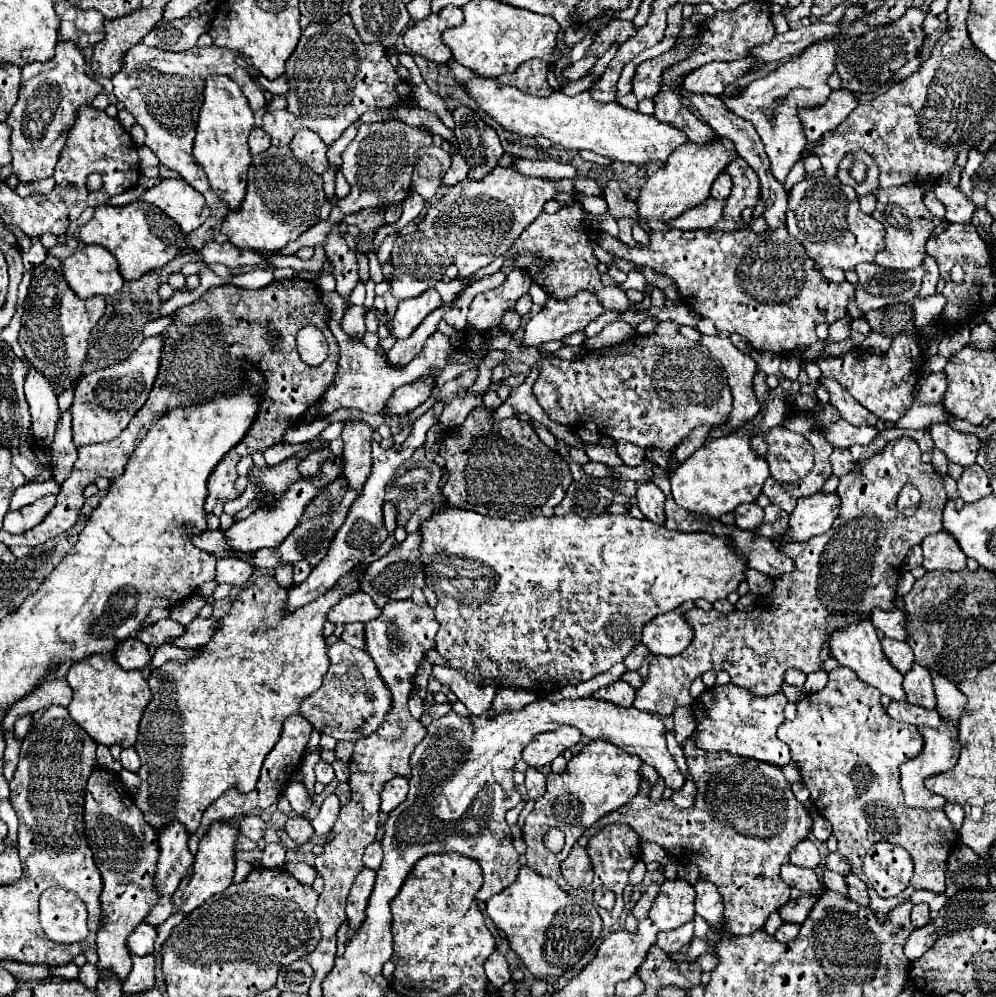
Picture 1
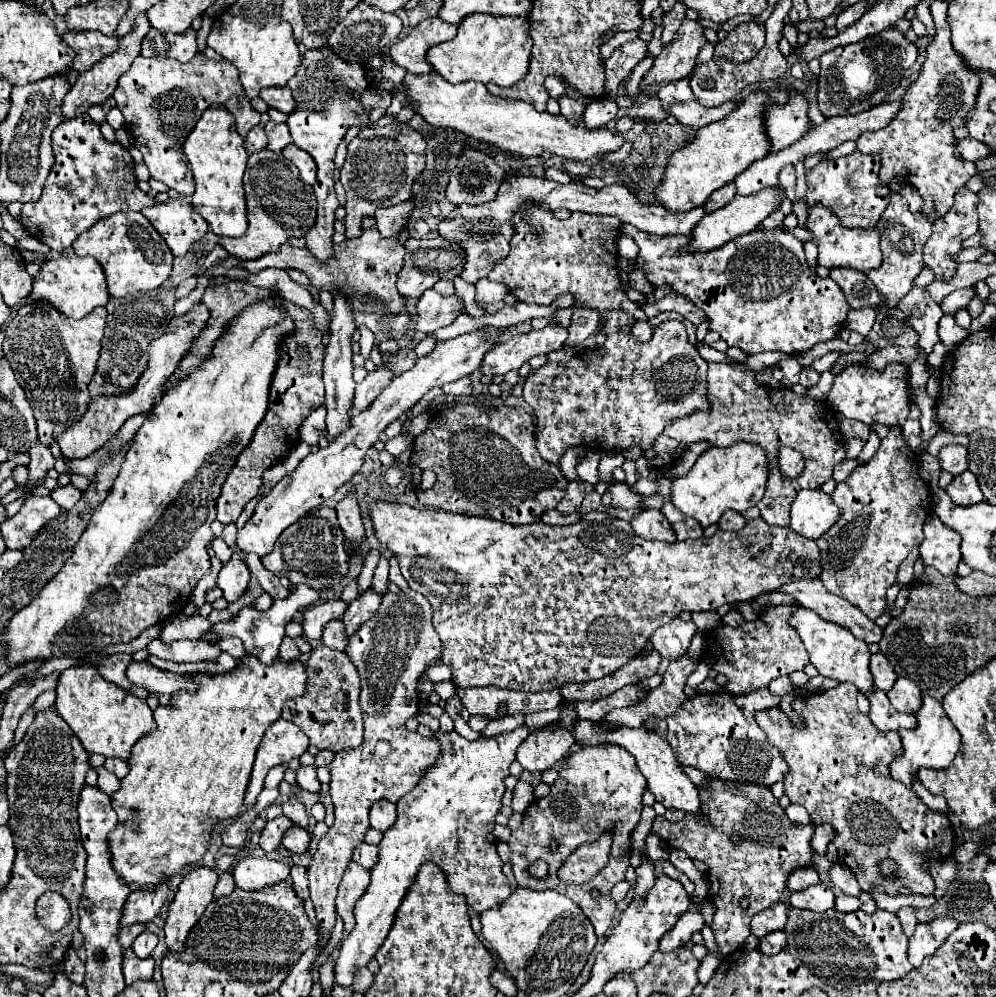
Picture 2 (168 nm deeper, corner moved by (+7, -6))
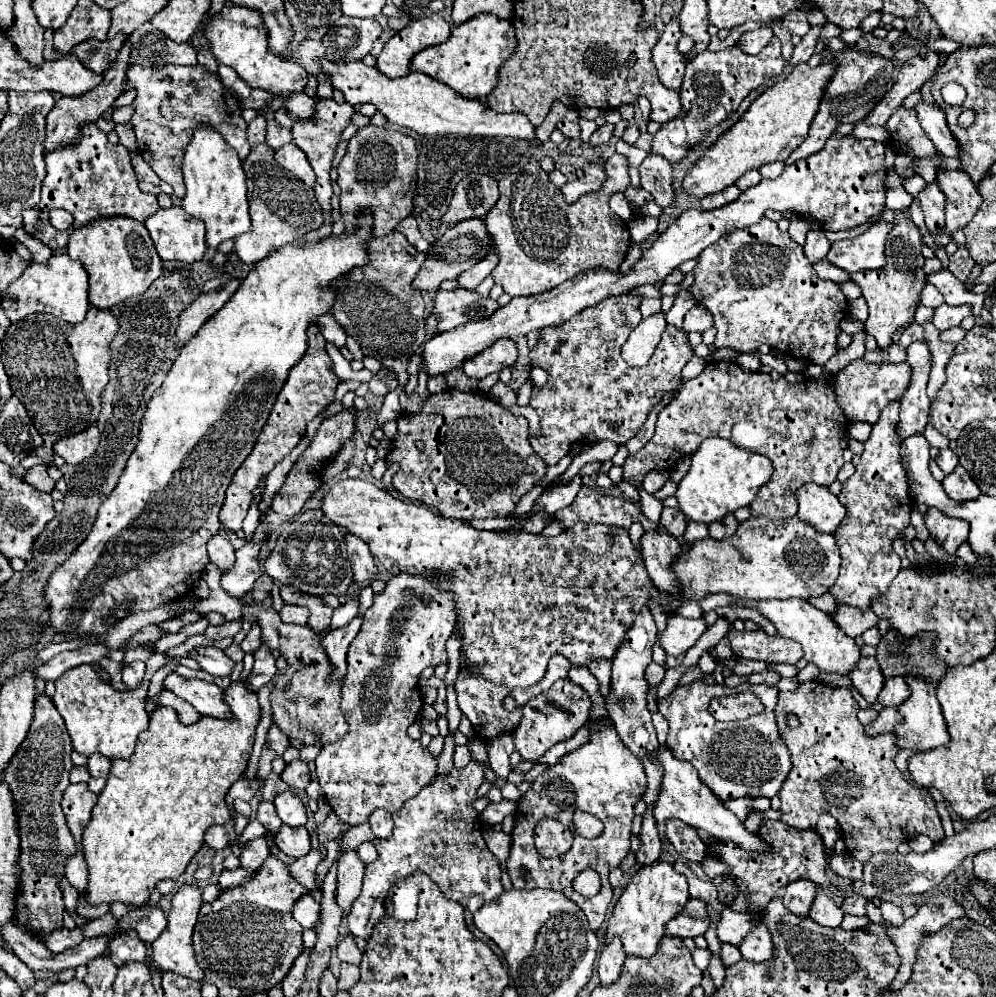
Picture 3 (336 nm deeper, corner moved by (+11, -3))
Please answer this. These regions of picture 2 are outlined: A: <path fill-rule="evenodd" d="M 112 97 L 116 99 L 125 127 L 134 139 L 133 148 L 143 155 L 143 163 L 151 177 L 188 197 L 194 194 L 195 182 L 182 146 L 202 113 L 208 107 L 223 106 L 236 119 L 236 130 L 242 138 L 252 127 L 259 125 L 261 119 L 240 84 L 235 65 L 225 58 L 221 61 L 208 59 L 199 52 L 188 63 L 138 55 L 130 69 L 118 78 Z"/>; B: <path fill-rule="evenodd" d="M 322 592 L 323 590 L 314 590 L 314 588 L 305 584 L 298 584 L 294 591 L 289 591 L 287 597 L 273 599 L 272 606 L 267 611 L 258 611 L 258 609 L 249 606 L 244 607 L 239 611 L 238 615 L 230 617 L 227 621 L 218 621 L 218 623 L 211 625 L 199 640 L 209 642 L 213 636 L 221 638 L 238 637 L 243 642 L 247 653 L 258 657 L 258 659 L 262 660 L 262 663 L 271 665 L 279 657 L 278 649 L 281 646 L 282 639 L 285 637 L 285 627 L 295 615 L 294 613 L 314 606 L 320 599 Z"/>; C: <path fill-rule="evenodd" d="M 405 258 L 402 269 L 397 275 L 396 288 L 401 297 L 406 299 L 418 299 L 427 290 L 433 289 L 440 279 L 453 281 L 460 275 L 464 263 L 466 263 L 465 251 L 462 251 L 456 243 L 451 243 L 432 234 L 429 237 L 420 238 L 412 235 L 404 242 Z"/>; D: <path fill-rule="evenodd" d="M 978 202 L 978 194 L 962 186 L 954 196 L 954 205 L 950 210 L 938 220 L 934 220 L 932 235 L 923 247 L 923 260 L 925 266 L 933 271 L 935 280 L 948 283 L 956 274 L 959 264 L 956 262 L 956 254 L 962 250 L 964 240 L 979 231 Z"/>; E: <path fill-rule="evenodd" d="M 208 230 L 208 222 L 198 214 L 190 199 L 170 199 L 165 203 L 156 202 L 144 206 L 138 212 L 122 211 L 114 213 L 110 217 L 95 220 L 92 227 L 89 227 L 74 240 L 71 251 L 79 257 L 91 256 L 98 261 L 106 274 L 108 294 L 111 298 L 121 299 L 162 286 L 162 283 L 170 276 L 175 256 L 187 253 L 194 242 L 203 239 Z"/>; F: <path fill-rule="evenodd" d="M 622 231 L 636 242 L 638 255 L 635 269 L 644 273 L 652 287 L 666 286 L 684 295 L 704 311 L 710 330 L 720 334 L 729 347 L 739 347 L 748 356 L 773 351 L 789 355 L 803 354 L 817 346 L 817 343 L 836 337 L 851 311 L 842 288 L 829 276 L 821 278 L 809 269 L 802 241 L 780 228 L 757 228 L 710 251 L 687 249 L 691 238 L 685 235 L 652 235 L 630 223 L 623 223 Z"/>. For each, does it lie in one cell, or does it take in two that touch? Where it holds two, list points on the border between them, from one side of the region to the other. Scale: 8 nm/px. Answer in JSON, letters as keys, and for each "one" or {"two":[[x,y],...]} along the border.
{"A":"one","B":"one","C":"one","D":"one","E":{"two":[[141,211],[159,234],[174,256]]},"F":"one"}

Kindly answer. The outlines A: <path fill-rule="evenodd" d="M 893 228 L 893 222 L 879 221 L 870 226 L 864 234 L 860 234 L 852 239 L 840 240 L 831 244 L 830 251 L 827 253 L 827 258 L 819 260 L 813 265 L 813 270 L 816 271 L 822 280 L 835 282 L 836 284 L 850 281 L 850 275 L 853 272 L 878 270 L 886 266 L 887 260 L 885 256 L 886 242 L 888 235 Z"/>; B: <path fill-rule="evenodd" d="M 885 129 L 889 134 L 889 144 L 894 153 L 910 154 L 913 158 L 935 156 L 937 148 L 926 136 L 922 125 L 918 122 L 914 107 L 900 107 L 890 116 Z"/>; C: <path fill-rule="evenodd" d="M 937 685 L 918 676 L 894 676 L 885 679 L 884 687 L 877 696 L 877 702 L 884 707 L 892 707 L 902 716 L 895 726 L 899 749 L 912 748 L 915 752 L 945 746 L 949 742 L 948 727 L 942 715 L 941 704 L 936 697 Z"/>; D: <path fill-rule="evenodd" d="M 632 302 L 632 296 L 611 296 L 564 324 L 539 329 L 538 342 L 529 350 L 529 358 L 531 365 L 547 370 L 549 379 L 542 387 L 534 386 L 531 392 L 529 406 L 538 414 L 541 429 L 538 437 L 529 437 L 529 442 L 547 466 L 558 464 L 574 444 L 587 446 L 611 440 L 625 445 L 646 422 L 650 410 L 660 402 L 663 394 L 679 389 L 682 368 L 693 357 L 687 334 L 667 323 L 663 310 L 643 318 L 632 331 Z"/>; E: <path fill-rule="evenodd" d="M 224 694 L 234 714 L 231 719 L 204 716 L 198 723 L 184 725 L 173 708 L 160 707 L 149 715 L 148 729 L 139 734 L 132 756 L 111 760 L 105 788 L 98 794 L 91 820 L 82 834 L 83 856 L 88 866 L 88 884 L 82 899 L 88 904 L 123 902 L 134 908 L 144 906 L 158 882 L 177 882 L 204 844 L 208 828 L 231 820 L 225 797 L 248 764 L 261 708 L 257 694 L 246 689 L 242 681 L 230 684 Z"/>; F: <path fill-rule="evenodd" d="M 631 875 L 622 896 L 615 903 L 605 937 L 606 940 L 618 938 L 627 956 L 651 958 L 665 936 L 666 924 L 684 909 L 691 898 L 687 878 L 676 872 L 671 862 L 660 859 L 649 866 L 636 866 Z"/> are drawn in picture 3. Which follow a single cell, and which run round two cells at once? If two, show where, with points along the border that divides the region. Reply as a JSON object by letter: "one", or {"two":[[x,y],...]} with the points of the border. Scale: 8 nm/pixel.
{"A":{"two":[[826,259],[838,267],[849,273]]},"B":"one","C":{"two":[[905,677],[910,693],[895,708]]},"D":{"two":[[667,323],[655,350],[643,366],[631,366],[620,355],[621,345],[633,331]]},"E":"one","F":"one"}

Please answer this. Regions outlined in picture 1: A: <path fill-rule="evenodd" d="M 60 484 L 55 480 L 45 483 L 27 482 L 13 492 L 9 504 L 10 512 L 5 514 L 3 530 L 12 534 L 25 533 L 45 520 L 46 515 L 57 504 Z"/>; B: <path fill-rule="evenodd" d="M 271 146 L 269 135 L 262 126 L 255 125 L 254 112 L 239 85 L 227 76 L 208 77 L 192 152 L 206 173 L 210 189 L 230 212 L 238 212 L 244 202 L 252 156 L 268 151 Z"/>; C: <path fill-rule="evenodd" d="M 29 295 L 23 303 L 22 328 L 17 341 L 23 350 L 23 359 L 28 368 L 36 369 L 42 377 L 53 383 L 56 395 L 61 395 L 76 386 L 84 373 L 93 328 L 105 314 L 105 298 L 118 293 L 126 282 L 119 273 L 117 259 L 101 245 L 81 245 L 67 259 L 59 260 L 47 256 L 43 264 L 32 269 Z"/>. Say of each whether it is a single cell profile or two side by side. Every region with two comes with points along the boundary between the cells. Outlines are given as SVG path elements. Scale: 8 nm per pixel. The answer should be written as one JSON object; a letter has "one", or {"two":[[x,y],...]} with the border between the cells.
{"A":{"two":[[55,496],[53,494],[38,496],[32,502],[10,512]]},"B":{"two":[[255,125],[250,129],[247,138],[251,156]]},"C":{"two":[[61,260],[61,275],[65,283],[80,298],[96,295],[104,298]]}}

